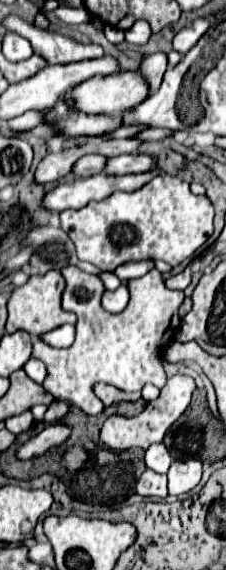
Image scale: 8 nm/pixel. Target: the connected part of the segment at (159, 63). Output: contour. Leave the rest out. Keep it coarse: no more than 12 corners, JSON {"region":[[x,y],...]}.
{"region":[[161,51],[141,63],[141,75],[147,79],[151,93],[159,89],[167,55]]}

